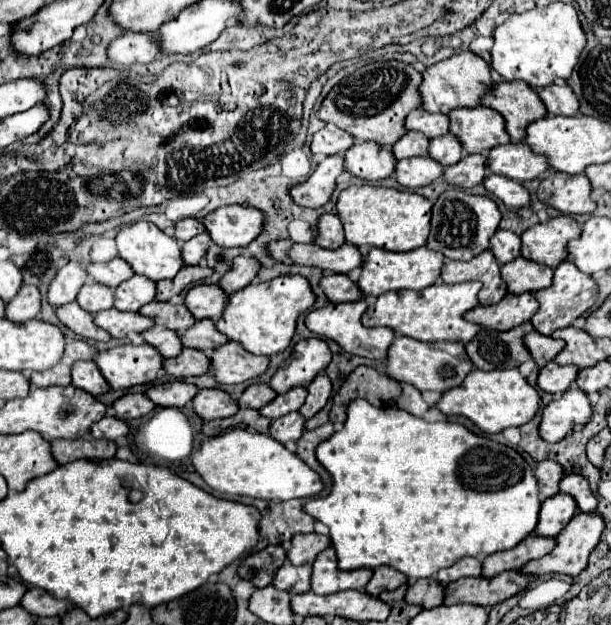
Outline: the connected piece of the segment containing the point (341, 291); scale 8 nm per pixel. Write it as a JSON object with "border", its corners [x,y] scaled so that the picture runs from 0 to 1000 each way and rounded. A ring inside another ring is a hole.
{"border":[[[538,435],[525,445],[525,458],[529,458],[529,467],[535,470],[535,477],[542,483],[581,483],[588,477],[594,477],[591,464],[584,464],[584,454],[568,442],[568,438],[548,438],[548,435]]]}

